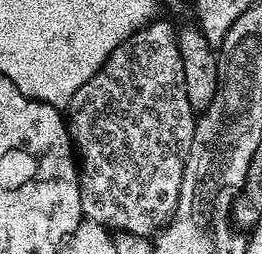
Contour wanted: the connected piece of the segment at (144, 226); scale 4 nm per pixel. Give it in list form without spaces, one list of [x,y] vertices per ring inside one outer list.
[[[153,19],[152,23],[144,25],[134,35],[127,36],[113,50],[110,58],[106,58],[106,62],[97,70],[94,78],[90,78],[90,82],[86,82],[86,86],[82,86],[78,90],[78,94],[74,94],[74,98],[68,103],[66,109],[68,135],[72,138],[75,155],[79,157],[80,197],[82,198],[84,216],[89,220],[95,220],[97,224],[104,225],[109,230],[121,230],[149,238],[155,237],[156,233],[168,223],[172,212],[178,206],[182,174],[184,173],[190,142],[194,138],[194,130],[198,119],[197,113],[192,111],[190,102],[186,98],[186,82],[182,78],[182,62],[184,59],[176,41],[177,29],[175,27],[172,29],[166,21],[160,19]]]

